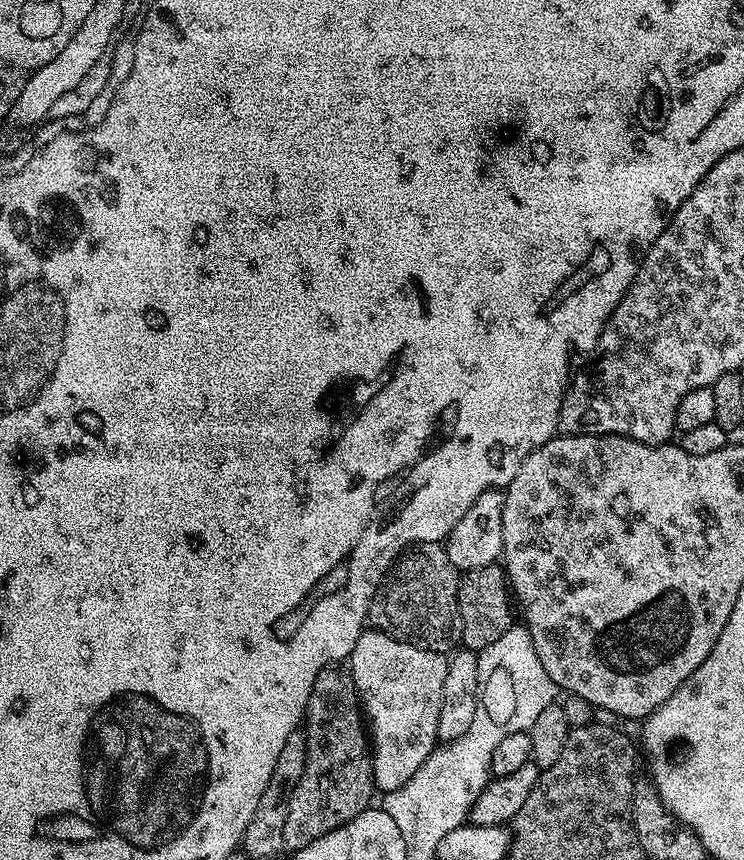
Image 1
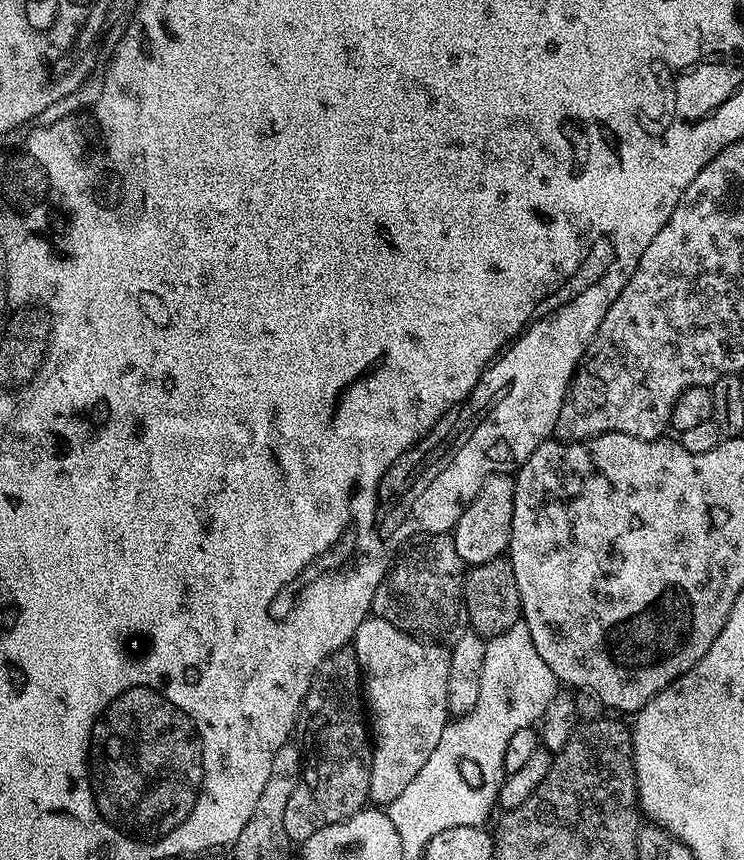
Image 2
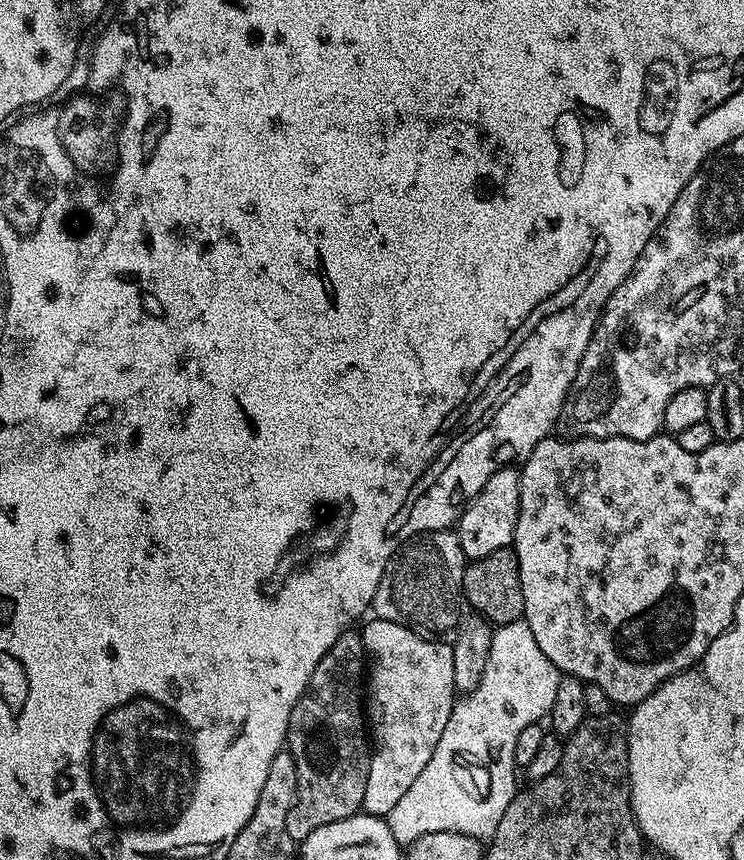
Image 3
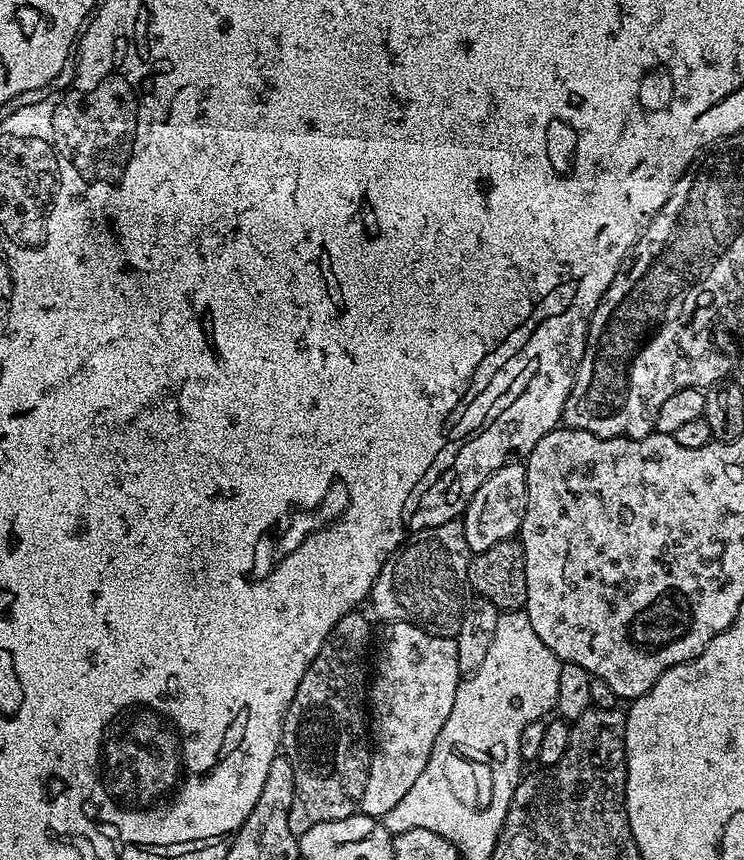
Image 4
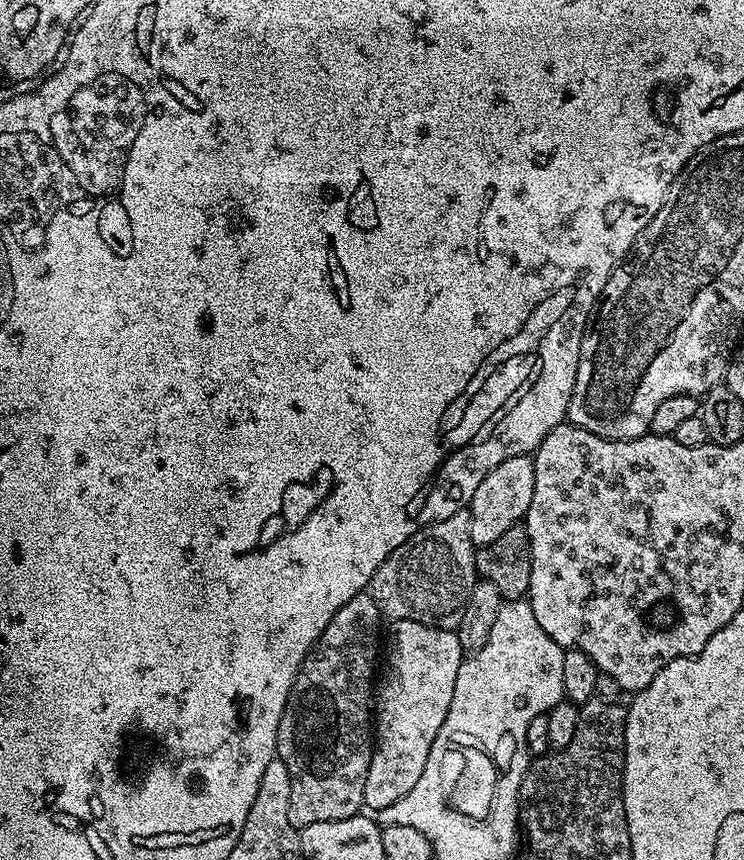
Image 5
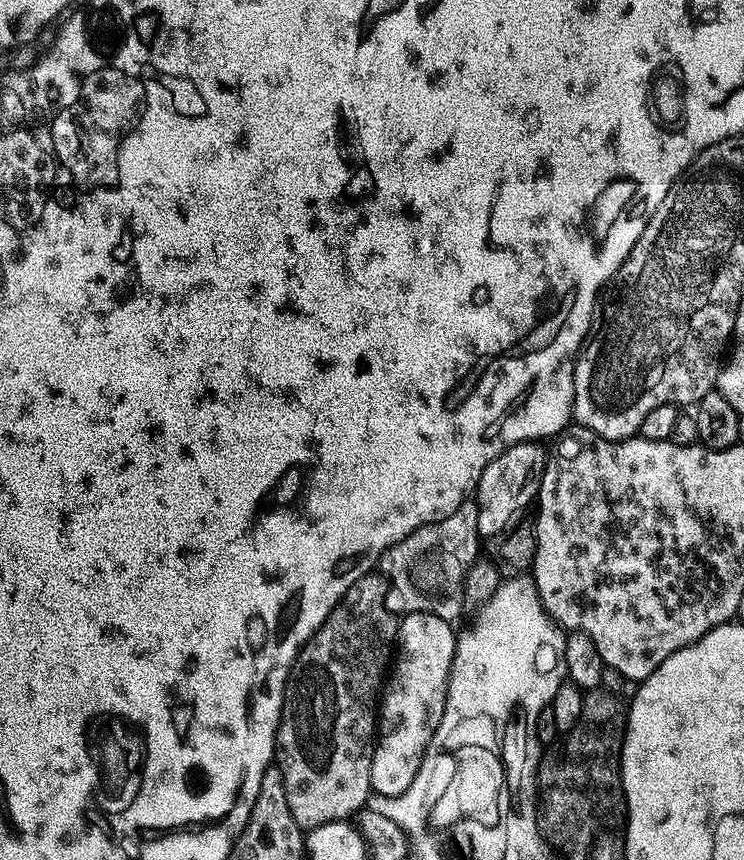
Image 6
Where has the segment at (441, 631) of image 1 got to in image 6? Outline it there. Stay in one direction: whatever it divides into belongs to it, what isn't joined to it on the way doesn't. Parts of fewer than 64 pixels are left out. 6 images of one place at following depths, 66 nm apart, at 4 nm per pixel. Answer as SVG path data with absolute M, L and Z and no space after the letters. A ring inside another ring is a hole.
M475 499L465 500L454 514L433 524L423 524L389 552L380 557L378 565L391 595L387 597L388 609L397 614L421 612L434 614L449 622L456 622L463 612L464 579L478 559L482 537L478 530L478 506ZM384 571L384 572L383 572ZM392 592L396 596L392 596Z

